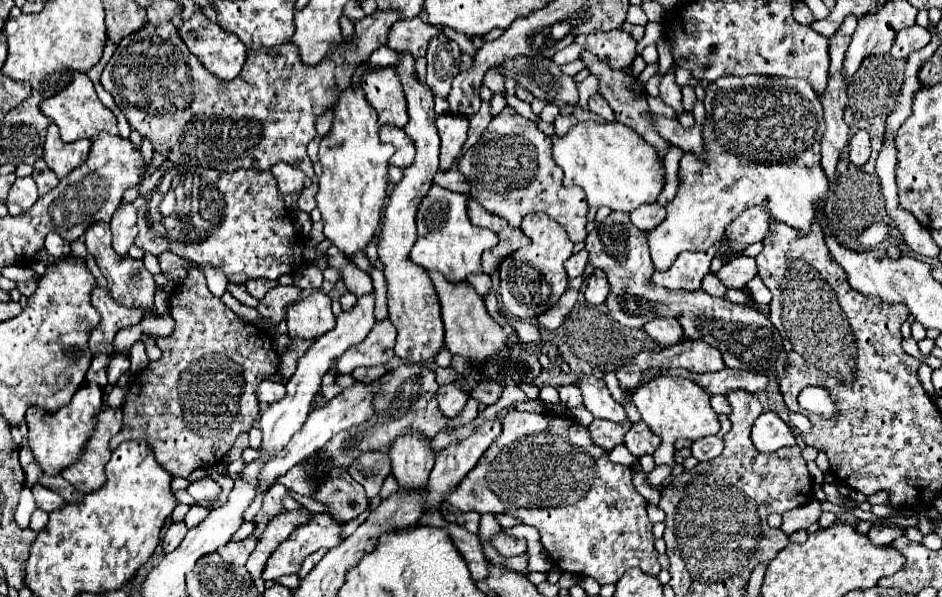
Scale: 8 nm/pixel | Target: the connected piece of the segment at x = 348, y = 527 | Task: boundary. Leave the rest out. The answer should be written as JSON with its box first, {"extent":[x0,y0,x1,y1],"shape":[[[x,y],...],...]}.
{"extent":[342,500,372,539],"shape":[[[369,500],[368,507],[363,513],[361,513],[358,517],[356,517],[355,519],[353,519],[343,525],[342,537],[344,537],[344,539],[345,539],[346,537],[348,537],[352,533],[354,533],[354,531],[358,528],[358,526],[361,525],[367,519],[367,517],[369,516],[371,511],[372,510],[370,507],[370,500]]]}

